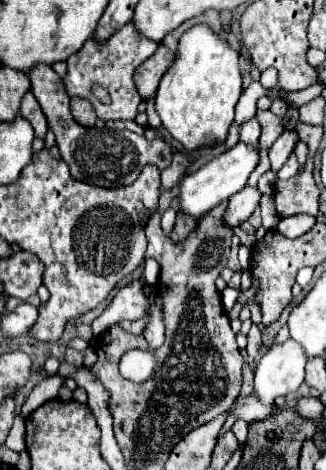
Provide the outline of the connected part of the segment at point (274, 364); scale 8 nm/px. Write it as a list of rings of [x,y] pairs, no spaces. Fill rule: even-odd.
[[[294,339],[272,345],[254,373],[254,389],[260,399],[272,403],[278,395],[294,393],[304,381],[306,359],[304,347]]]

